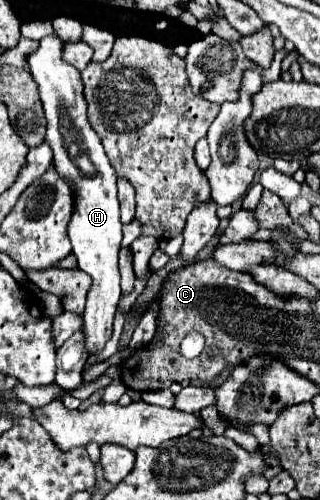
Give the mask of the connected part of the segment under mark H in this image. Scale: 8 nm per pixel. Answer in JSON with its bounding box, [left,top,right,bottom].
[29,35,121,355]

